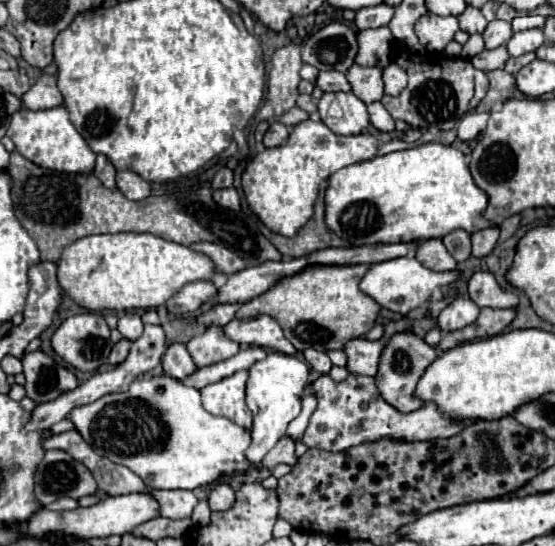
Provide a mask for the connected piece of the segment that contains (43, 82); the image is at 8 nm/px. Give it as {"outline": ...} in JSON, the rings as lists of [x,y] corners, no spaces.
{"outline":[[[43,74],[21,98],[23,106],[29,110],[47,110],[63,104],[63,96],[57,88],[57,78]]]}

